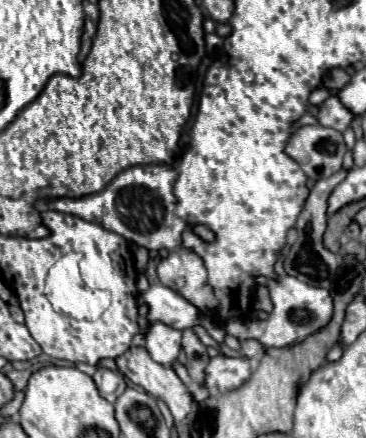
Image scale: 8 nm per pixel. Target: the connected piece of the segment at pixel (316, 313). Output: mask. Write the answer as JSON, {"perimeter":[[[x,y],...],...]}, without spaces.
{"perimeter":[[[281,275],[277,279],[267,281],[267,289],[271,293],[271,301],[275,309],[265,321],[251,321],[251,319],[229,319],[225,321],[225,331],[237,339],[257,339],[261,345],[267,347],[287,347],[299,343],[301,339],[309,337],[311,333],[325,327],[333,313],[333,299],[327,289],[313,287],[301,283],[291,275]]]}

